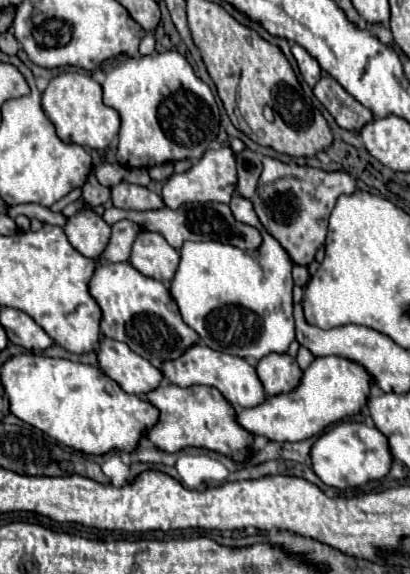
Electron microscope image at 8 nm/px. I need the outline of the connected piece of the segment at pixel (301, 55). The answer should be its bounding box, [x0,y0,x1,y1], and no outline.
[291,45,321,87]

